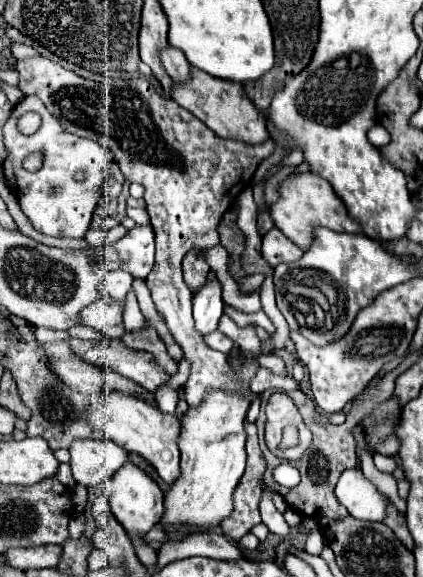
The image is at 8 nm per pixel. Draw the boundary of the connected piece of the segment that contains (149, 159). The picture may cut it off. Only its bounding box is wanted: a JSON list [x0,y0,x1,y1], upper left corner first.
[16,58,276,408]

